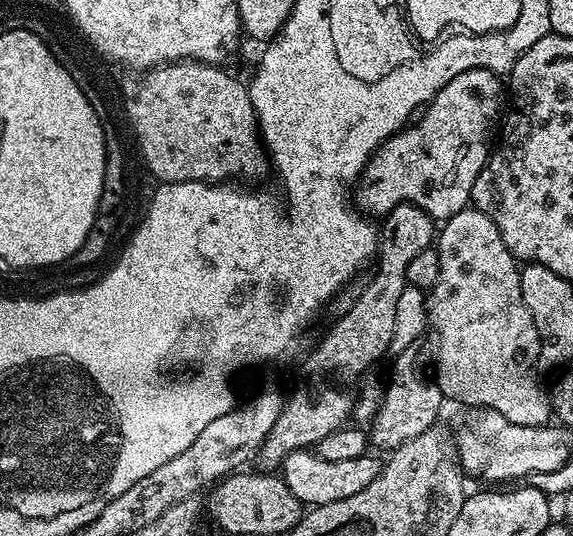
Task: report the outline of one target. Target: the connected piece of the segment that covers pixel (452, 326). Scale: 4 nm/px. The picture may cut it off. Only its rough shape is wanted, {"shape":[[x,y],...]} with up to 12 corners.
{"shape":[[470,205],[425,317],[446,400],[551,419],[521,267]]}

